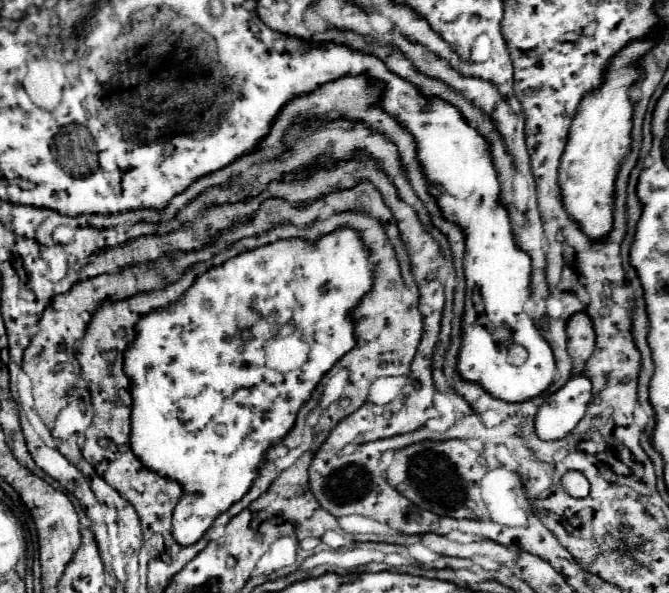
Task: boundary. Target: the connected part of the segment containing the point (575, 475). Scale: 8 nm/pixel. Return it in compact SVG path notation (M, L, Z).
M571 470L561 478L561 484L565 491L574 498L585 498L590 492L590 484L577 470Z

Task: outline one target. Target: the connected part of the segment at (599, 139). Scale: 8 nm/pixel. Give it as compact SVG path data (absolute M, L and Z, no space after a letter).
M635 40L627 44L613 60L607 70L605 84L589 92L581 104L579 112L573 118L565 154L559 168L559 184L563 192L563 204L569 216L581 226L587 236L603 238L613 224L613 190L615 176L621 166L621 160L629 154L631 148L631 114L633 102L629 98L631 86L641 78L641 70L635 68L635 62L653 48L652 40Z

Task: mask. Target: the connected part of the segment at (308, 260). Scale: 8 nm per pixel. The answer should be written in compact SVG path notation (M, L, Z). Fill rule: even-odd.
M343 226L331 234L319 236L317 240L287 238L273 242L273 248L261 246L251 252L243 252L195 278L191 288L171 306L151 310L139 318L135 326L135 340L127 346L123 362L125 374L131 380L133 398L129 444L133 454L137 454L137 458L149 470L163 478L175 480L181 486L183 496L173 510L173 538L179 544L195 544L209 530L219 514L229 510L231 504L239 502L249 492L265 460L265 452L275 442L285 438L285 434L295 426L299 408L309 400L313 388L319 384L323 374L357 344L353 334L353 310L371 290L371 286L371 252L357 230ZM249 296L259 296L259 304L279 304L279 308L275 310L279 326L287 328L289 332L301 332L301 338L309 344L309 358L303 368L291 370L287 374L269 370L265 366L263 344L261 350L251 350L251 356L245 356L247 340L239 336L241 330L255 330L257 334L265 336L267 326L277 326L273 324L275 320L267 314L253 316L257 308L253 306L253 302L249 302ZM227 302L237 302L237 310L227 310L225 306L225 320L229 324L221 326L223 308L213 312L213 304ZM231 324L235 324L235 334L229 334L229 330L225 330Z

